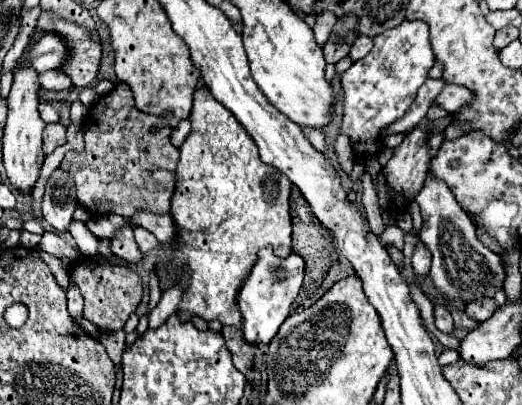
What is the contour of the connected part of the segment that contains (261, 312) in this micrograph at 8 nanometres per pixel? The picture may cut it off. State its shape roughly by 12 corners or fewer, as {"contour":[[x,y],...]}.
{"contour":[[262,249],[236,303],[248,343],[290,315],[304,259]]}

